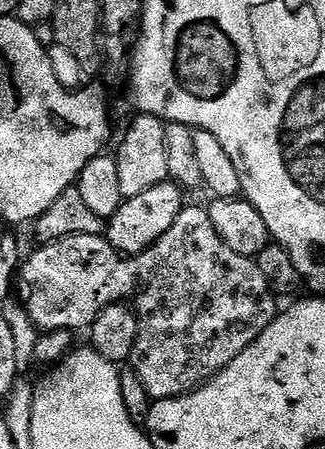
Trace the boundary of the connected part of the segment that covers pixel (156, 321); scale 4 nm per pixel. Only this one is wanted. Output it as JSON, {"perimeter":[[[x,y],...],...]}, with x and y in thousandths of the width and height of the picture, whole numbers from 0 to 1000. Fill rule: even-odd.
{"perimeter":[[[569,459],[566,468],[554,472],[548,492],[535,492],[535,501],[523,510],[511,510],[511,519],[498,519],[489,537],[422,568],[388,570],[369,566],[366,559],[357,559],[332,543],[332,535],[320,523],[218,523],[200,532],[178,535],[175,541],[138,541],[114,548],[114,552],[114,559],[89,577],[83,570],[71,579],[68,592],[55,604],[55,666],[58,673],[83,684],[86,704],[105,715],[111,731],[135,742],[151,737],[243,742],[255,728],[258,735],[280,731],[283,719],[302,706],[302,697],[314,697],[314,688],[326,688],[345,675],[391,670],[412,686],[431,717],[425,759],[400,808],[425,831],[437,857],[449,857],[449,875],[474,893],[486,889],[542,889],[554,880],[578,880],[603,869],[606,862],[637,853],[643,844],[655,844],[683,822],[695,822],[695,813],[708,813],[708,804],[720,804],[720,795],[732,795],[732,786],[754,782],[849,713],[855,699],[855,682],[849,684],[852,659],[818,626],[818,617],[806,617],[806,599],[794,599],[788,579],[745,572],[745,563],[720,563],[720,555],[708,555],[708,546],[695,546],[695,537],[683,537],[683,528],[671,528],[655,497],[646,494],[637,468],[625,459]]]}

